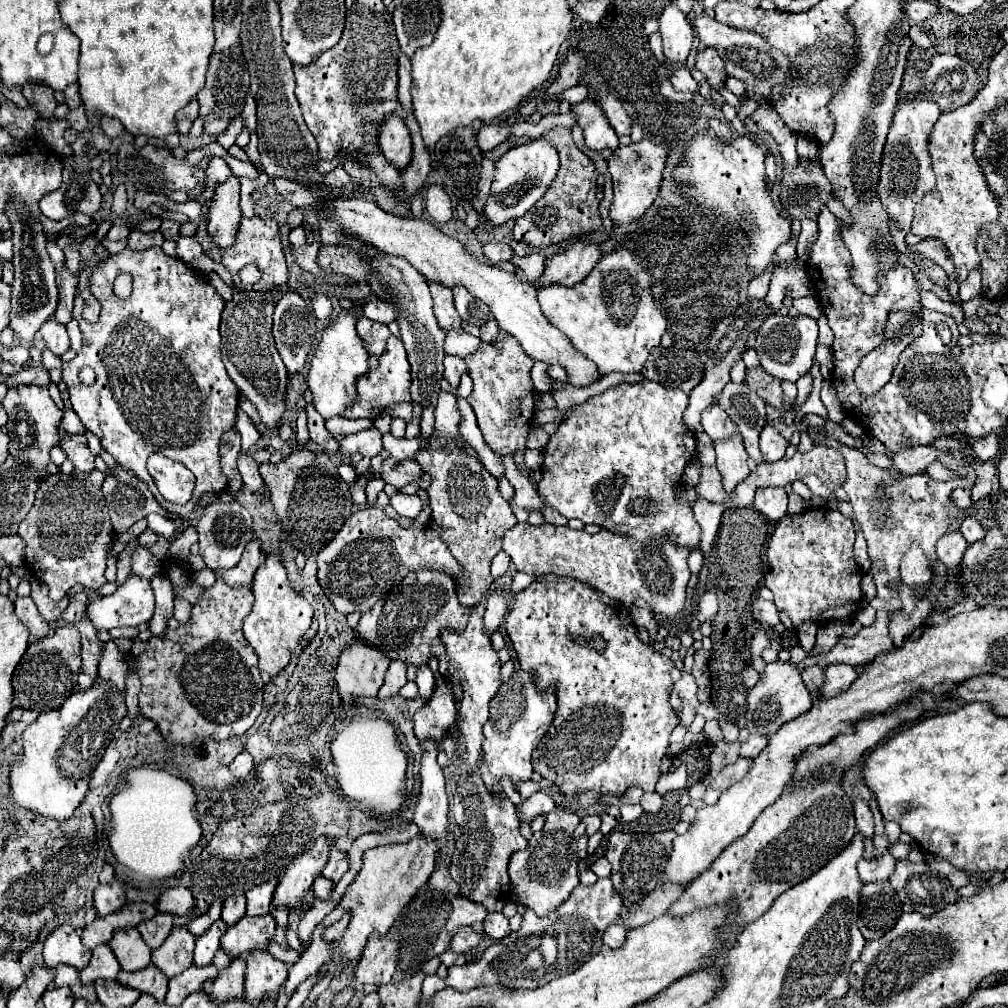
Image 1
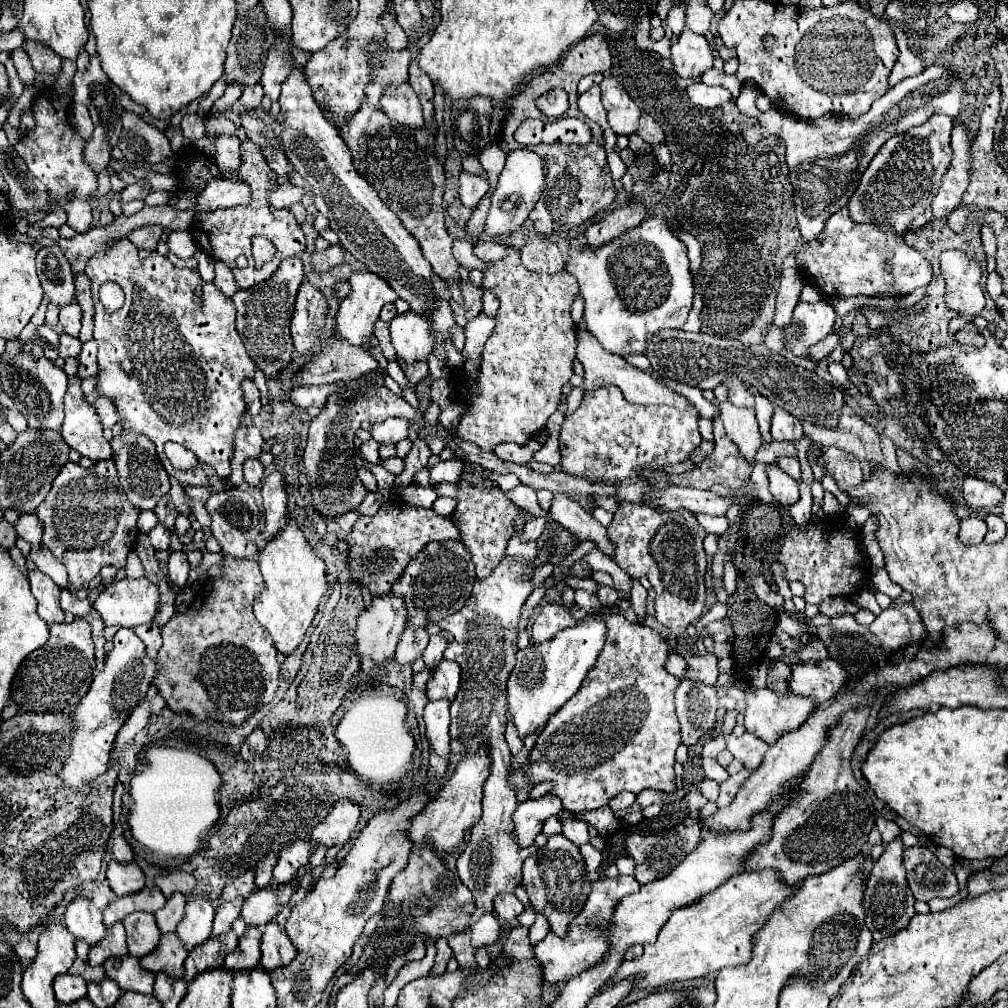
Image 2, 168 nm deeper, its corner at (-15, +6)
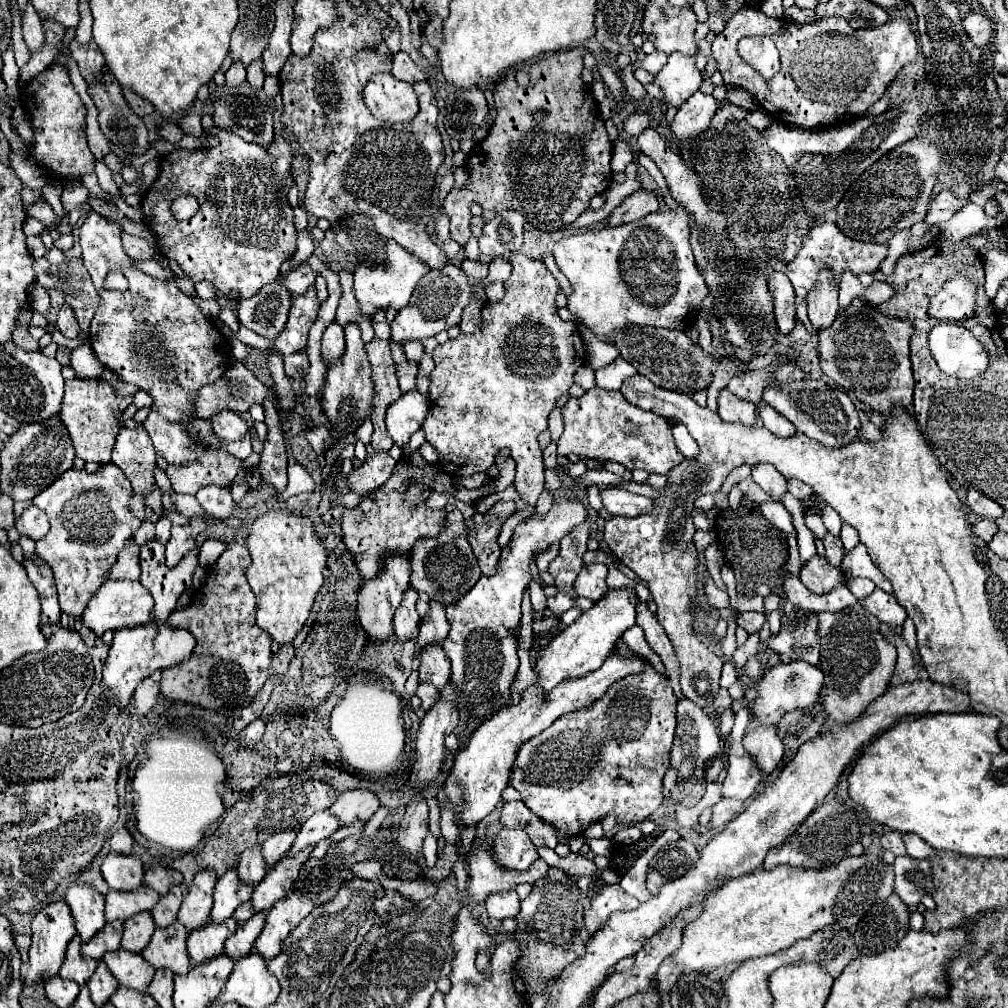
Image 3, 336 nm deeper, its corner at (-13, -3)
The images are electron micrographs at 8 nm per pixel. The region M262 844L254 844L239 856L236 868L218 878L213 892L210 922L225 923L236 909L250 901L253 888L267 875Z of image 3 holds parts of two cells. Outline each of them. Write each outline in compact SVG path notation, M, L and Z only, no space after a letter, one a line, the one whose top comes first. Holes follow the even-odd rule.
M254 844L239 856L236 872L240 882L256 887L267 875L267 867L262 857L262 844Z
M236 868L226 871L215 884L210 922L225 923L242 903L250 901L252 892L251 886L238 880Z

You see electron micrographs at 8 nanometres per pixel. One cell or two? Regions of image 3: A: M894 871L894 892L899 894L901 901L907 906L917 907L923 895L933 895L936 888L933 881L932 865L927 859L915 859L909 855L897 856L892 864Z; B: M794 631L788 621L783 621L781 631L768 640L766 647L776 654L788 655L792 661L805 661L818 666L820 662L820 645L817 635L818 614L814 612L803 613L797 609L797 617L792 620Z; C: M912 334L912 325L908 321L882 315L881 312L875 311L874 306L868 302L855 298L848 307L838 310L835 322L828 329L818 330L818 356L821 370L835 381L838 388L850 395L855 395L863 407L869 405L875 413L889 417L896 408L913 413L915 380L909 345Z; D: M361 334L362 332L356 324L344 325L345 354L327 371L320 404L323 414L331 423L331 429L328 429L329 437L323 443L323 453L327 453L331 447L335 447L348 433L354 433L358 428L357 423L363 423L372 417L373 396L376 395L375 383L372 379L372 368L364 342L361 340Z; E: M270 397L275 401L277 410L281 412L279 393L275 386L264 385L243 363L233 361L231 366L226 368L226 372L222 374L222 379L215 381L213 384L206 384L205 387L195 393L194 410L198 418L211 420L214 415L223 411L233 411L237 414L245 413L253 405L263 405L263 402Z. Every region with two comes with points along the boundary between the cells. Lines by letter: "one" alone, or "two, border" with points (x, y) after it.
A: one
B: one
C: one
D: one
E: one

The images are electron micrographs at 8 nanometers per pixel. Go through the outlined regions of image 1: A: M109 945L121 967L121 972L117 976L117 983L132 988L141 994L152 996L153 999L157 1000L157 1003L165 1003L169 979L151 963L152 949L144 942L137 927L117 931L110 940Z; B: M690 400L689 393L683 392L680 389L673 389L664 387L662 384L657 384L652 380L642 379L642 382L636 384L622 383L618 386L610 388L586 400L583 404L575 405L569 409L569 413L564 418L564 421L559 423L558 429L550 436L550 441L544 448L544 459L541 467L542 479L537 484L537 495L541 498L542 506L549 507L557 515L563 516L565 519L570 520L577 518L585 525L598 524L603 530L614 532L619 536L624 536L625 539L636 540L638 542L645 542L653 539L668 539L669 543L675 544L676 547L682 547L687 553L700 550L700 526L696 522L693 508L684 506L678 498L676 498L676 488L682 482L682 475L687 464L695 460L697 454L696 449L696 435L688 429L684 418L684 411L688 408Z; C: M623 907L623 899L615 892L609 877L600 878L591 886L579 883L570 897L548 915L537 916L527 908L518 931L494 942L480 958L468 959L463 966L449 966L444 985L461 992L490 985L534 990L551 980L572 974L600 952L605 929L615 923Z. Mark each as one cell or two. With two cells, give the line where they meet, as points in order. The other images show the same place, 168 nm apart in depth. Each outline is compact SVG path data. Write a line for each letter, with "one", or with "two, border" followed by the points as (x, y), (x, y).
A: two, border (151, 963), (138, 971), (121, 970)
B: one
C: one

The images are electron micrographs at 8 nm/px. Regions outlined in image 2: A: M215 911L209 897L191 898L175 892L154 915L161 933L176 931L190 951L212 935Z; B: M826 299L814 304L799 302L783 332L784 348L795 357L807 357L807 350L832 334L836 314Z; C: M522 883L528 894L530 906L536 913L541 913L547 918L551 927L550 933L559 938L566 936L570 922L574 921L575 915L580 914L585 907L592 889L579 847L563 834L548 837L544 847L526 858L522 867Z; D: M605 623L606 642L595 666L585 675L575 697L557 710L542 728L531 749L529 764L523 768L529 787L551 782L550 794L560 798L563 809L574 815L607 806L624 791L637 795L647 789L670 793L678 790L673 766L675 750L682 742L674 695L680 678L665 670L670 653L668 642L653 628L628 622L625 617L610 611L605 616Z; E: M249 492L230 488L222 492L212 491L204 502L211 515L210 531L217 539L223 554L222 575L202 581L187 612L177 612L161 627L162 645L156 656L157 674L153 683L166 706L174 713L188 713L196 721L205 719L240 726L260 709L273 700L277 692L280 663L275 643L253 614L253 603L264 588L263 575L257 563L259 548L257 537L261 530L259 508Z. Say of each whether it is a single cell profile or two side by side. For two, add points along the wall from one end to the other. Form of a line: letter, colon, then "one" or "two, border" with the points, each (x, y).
A: two, border (189, 896), (184, 905), (184, 914), (178, 922), (176, 930)
B: one
C: one
D: one
E: two, border (224, 555), (233, 554), (236, 557), (246, 557), (256, 561)

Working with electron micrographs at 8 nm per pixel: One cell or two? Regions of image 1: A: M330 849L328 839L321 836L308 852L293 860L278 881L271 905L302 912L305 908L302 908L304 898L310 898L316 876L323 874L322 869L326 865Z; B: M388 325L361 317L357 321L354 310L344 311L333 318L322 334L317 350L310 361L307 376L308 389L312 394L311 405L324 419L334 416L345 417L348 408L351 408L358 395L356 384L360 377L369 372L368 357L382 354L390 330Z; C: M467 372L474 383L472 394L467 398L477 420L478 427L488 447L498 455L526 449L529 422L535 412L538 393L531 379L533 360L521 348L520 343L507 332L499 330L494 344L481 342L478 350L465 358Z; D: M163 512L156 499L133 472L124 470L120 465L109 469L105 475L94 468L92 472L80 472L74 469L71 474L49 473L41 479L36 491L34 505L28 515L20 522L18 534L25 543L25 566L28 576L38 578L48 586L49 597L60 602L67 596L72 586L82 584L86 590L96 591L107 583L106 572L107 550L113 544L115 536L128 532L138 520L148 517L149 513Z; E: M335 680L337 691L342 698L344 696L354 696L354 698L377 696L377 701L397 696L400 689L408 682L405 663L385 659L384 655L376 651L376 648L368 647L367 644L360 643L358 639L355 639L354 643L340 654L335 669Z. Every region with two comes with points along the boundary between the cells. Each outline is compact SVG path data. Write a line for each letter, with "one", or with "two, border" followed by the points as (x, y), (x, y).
A: one
B: two, border (357, 321), (355, 324), (356, 333), (369, 355)
C: one
D: two, border (106, 475), (101, 484), (101, 493), (109, 515), (112, 531), (115, 535)
E: two, border (391, 661), (385, 672), (383, 682), (377, 691), (377, 695)

